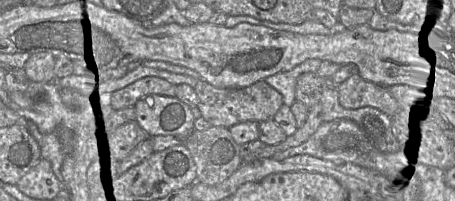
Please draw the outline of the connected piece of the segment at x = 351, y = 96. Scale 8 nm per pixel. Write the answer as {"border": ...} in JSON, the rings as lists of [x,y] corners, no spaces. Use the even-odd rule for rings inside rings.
{"border":[[[359,74],[349,77],[337,90],[341,106],[347,109],[373,107],[390,117],[399,109],[387,87],[367,81]]]}

